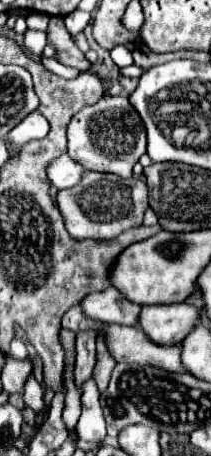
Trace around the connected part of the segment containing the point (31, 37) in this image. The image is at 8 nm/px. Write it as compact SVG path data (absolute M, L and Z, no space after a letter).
M28 30L28 32L24 34L24 48L26 48L32 56L40 58L40 54L42 54L44 46L46 46L46 32Z

